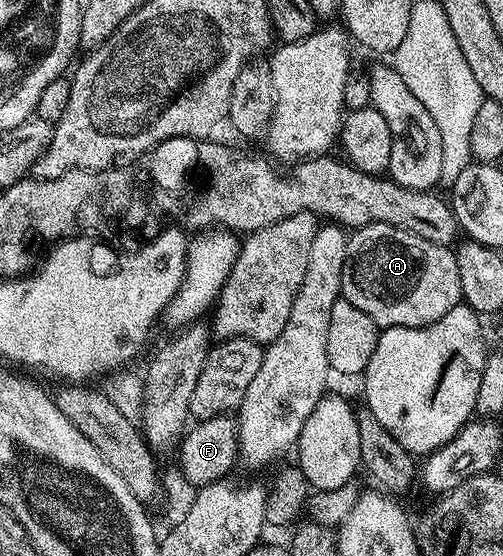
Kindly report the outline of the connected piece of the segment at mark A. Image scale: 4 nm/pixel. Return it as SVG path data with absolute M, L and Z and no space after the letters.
M377 222L351 231L348 247L346 248L346 260L342 264L342 288L340 292L346 301L354 304L354 308L362 308L362 312L366 312L366 316L370 316L370 320L374 320L377 327L380 328L389 326L429 326L438 320L442 320L442 316L446 316L446 312L450 312L454 307L461 305L462 302L458 264L456 263L455 253L448 246L434 244L430 240L422 240L422 236L414 236L414 232L402 232L402 228L394 228L390 224L378 224Z

